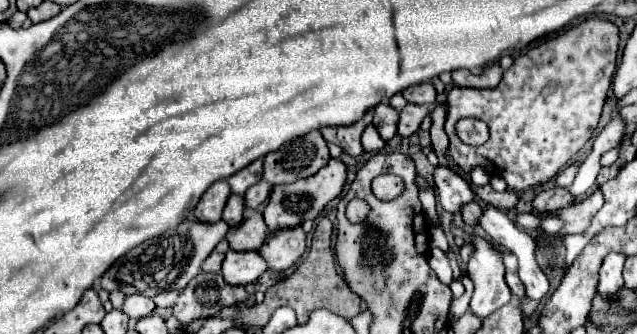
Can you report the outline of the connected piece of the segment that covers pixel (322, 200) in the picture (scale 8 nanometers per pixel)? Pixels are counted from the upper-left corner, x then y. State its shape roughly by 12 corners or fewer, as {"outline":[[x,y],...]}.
{"outline":[[331,158],[307,180],[273,186],[269,230],[319,218],[341,194],[345,164]]}

